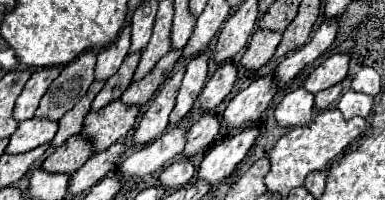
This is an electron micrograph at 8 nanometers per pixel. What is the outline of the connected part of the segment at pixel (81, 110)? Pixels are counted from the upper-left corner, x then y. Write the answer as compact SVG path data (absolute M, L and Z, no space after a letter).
M94 81L94 83L90 85L90 91L80 99L80 103L78 103L74 109L70 109L70 111L60 119L60 129L58 129L56 137L52 139L52 147L60 147L68 137L78 135L78 133L82 131L82 127L84 127L84 117L88 115L92 101L94 101L94 97L100 93L102 87L104 87L102 81Z

